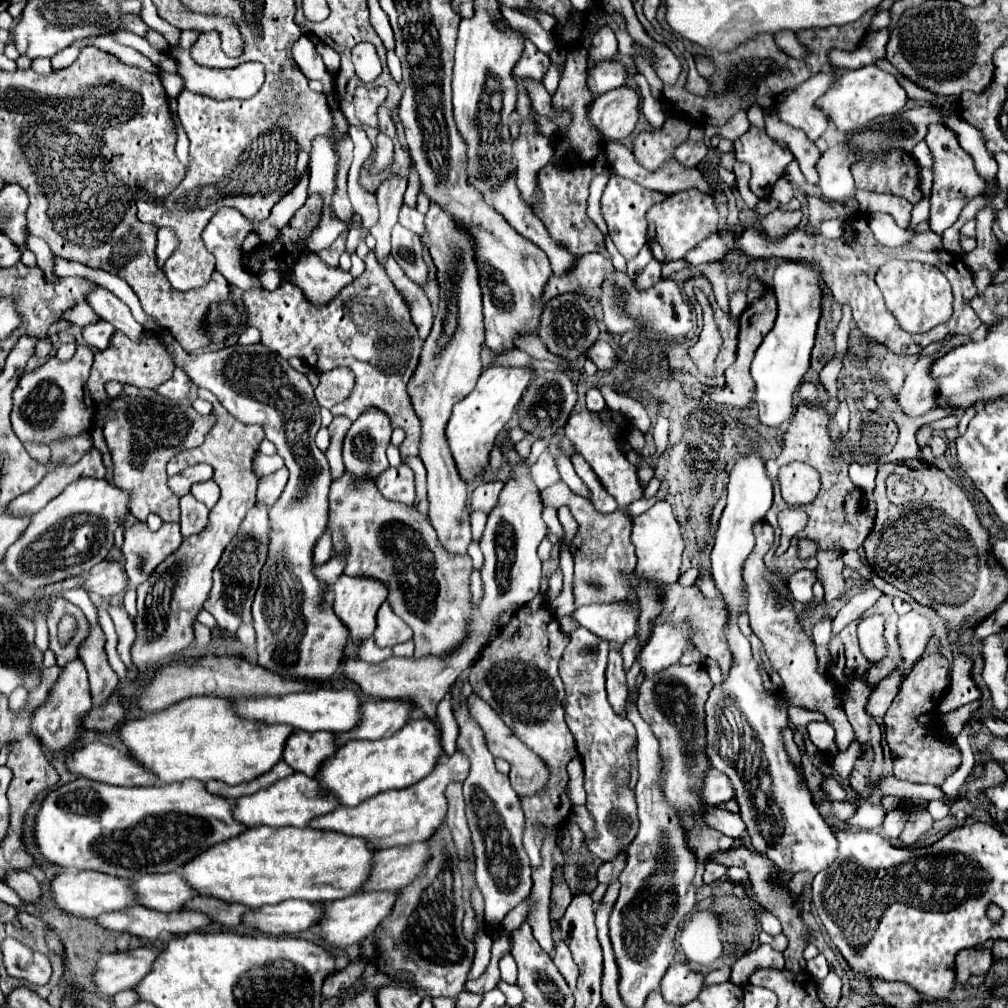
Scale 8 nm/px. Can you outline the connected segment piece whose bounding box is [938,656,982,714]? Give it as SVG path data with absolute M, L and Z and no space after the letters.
M954 656L954 662L952 662L952 682L950 682L950 688L948 688L948 694L942 698L938 710L942 714L962 706L962 704L968 704L968 702L974 702L982 696L974 676L972 676L972 660L968 656Z

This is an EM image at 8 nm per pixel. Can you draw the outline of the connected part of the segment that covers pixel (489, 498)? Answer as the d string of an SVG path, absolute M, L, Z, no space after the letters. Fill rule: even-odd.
M494 482L494 484L480 484L474 488L472 496L470 496L470 506L472 510L484 510L490 512L498 500L498 494L502 490L504 484Z

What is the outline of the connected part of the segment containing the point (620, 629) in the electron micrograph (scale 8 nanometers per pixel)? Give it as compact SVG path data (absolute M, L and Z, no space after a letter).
M622 600L606 606L582 606L572 612L572 618L600 638L624 644L636 634L638 614L638 600Z

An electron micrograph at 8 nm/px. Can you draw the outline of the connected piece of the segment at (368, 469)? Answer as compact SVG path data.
M368 410L366 414L360 414L344 438L342 456L346 470L356 476L368 474L370 478L384 472L388 468L386 448L390 444L390 436L390 418L386 418L382 410Z

